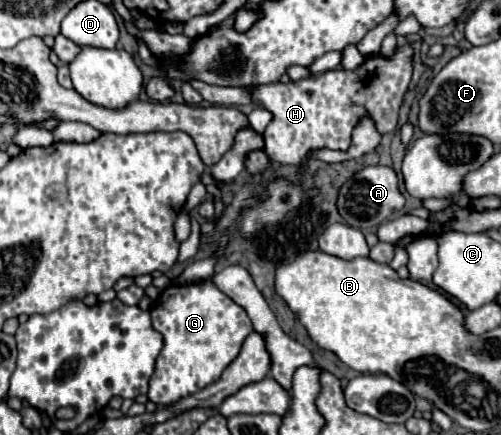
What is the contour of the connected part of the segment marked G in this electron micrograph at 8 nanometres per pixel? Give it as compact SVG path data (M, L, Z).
M209 279L201 283L189 283L189 285L169 285L161 291L157 301L151 307L151 319L153 327L163 335L163 349L157 357L155 373L149 383L149 401L155 405L173 405L183 397L189 397L203 387L217 381L223 373L223 369L237 357L241 351L241 345L245 337L253 331L251 319L247 317L245 309L237 305L233 299L229 299L225 293L221 293Z

